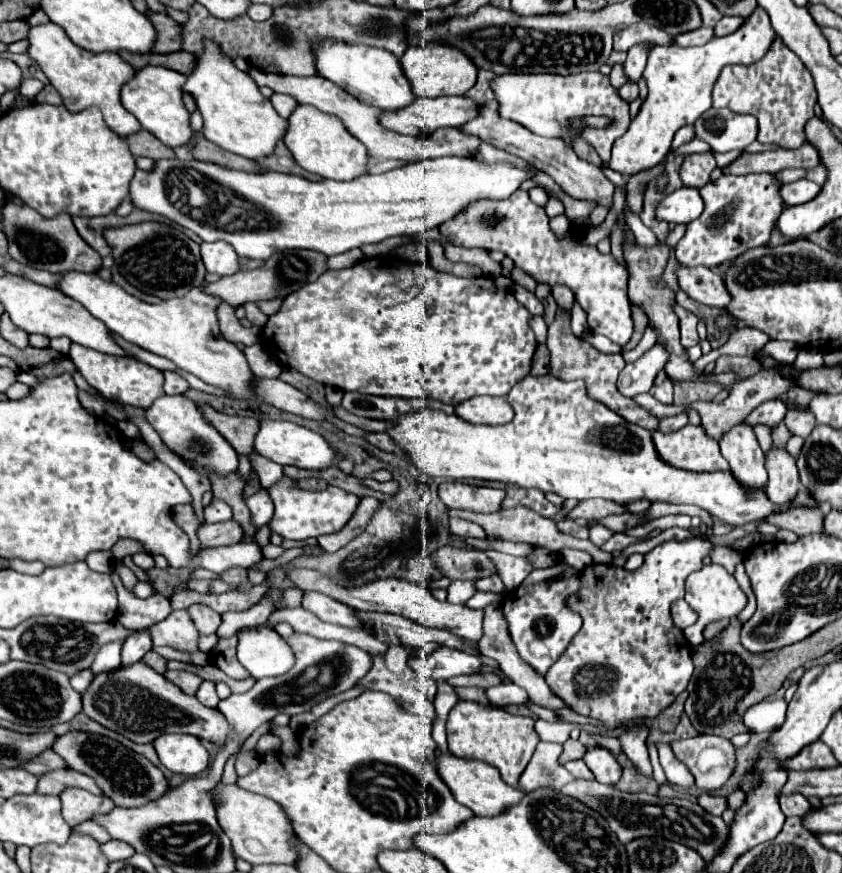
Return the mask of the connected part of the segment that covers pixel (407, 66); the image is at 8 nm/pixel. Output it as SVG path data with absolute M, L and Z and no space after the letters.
M430 44L426 48L412 46L400 58L400 66L418 98L462 96L476 84L476 74L478 74L478 68L474 66L474 62L466 58L466 54L446 44Z

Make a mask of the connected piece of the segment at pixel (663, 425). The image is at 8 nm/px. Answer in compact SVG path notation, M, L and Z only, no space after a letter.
M684 412L676 414L676 416L666 416L666 418L660 418L660 424L658 424L658 432L674 432L674 430L680 430L682 426L686 426L688 422L688 416Z

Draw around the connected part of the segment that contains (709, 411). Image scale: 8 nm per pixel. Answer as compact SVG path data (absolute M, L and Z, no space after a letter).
M762 370L756 376L740 380L732 388L732 392L728 394L728 398L724 402L720 402L720 404L716 404L716 402L694 402L692 408L698 410L698 414L700 414L700 426L704 426L706 434L710 438L716 438L716 442L718 442L720 434L724 434L724 430L730 430L732 426L740 424L756 406L760 406L766 400L774 400L774 398L786 394L792 386L794 384L790 380L786 380L778 370Z

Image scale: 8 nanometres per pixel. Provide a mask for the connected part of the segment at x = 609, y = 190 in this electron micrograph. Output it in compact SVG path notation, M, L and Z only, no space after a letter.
M490 100L490 102L482 102L480 104L480 114L472 120L466 122L464 126L460 126L458 130L464 130L464 134L472 134L478 136L482 142L492 144L494 148L500 148L508 154L520 156L522 160L534 164L536 168L544 170L548 176L552 176L552 180L572 198L578 200L592 200L598 206L606 206L612 208L612 194L614 194L614 184L602 174L602 170L598 166L592 166L584 160L580 160L574 150L570 150L562 140L558 138L544 138L538 134L532 134L530 130L526 130L524 126L518 126L512 120L504 120L498 116L498 102Z

